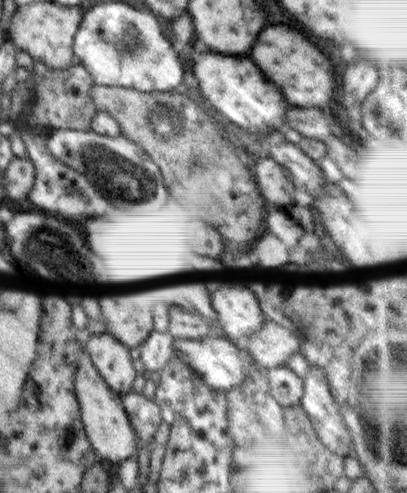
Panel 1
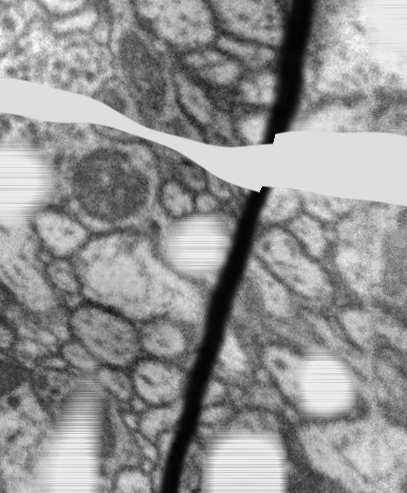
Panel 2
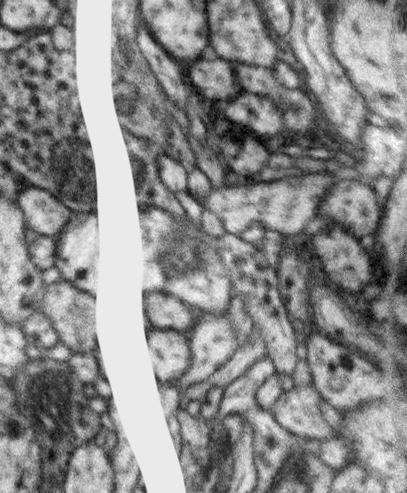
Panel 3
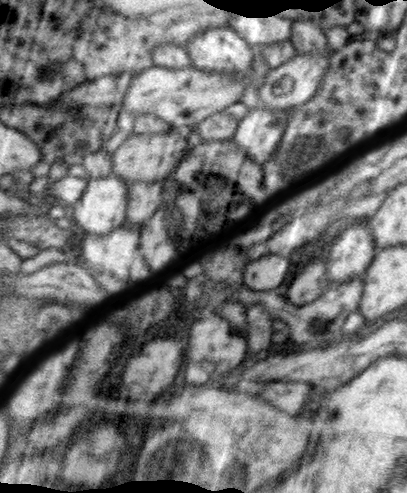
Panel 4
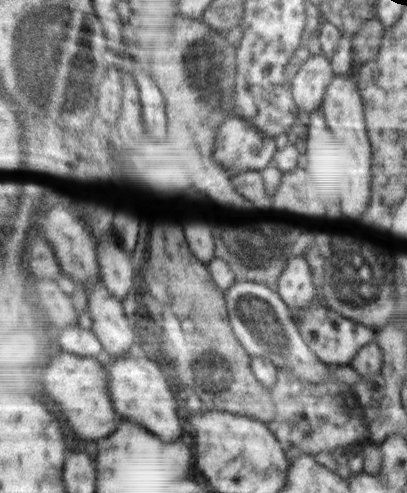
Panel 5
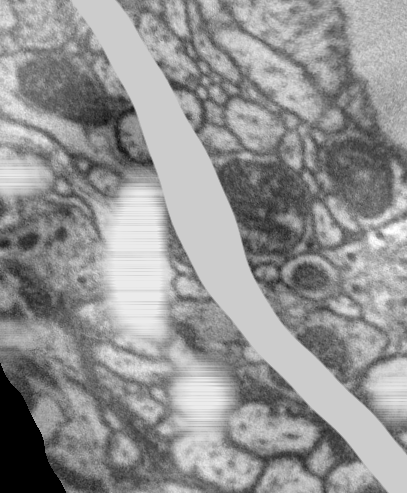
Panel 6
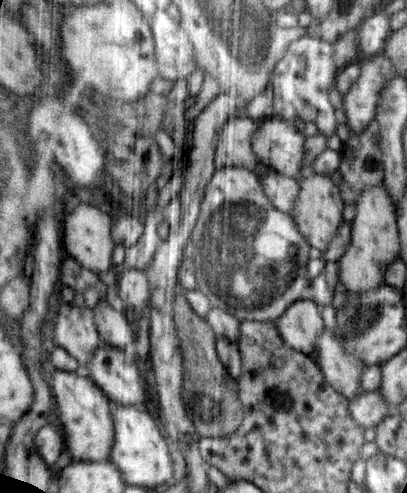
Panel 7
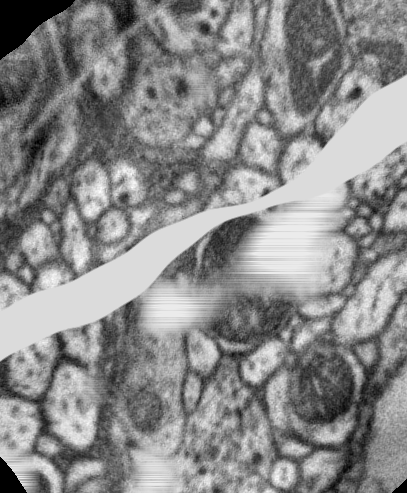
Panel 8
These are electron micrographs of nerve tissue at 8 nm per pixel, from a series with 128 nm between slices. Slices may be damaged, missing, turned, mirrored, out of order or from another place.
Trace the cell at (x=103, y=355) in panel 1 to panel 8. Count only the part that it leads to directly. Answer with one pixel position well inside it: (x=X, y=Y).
(x=405, y=207)

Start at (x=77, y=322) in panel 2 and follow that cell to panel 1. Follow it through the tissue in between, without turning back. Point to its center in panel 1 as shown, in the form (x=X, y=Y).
(x=127, y=305)

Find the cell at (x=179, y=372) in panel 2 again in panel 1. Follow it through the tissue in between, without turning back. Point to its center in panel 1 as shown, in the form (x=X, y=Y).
(x=221, y=365)

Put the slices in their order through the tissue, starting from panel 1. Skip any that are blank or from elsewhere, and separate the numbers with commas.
1, 5, 6, 8, 7, 4, 3, 2

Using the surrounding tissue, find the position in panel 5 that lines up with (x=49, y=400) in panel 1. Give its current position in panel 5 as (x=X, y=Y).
(x=391, y=145)

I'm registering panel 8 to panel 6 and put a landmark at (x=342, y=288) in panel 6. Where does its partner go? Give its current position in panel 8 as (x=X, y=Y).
(x=202, y=399)

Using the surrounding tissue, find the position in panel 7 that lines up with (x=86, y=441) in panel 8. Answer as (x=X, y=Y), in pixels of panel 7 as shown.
(x=161, y=462)

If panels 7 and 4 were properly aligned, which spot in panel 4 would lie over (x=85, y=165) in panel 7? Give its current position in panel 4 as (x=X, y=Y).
(x=153, y=369)

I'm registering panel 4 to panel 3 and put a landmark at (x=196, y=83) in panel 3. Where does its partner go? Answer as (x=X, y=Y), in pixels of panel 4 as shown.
(x=353, y=223)

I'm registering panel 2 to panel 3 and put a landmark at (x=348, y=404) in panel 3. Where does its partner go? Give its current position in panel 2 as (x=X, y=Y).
(x=325, y=428)

